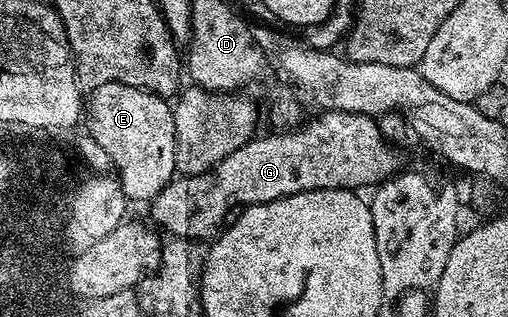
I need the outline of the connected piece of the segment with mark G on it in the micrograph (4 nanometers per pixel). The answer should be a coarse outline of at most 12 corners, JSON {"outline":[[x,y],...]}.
{"outline":[[321,111],[172,179],[151,223],[208,242],[231,208],[401,171],[373,117]]}

